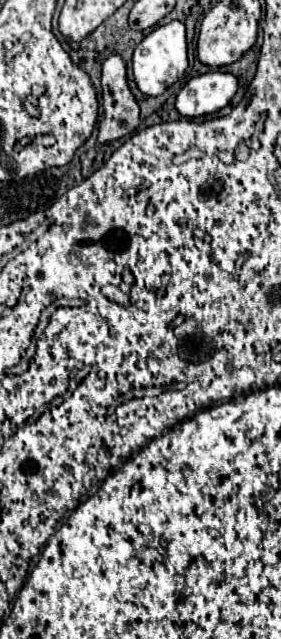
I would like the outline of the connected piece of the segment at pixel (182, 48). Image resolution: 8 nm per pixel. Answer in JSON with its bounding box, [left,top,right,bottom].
[133,20,189,96]

